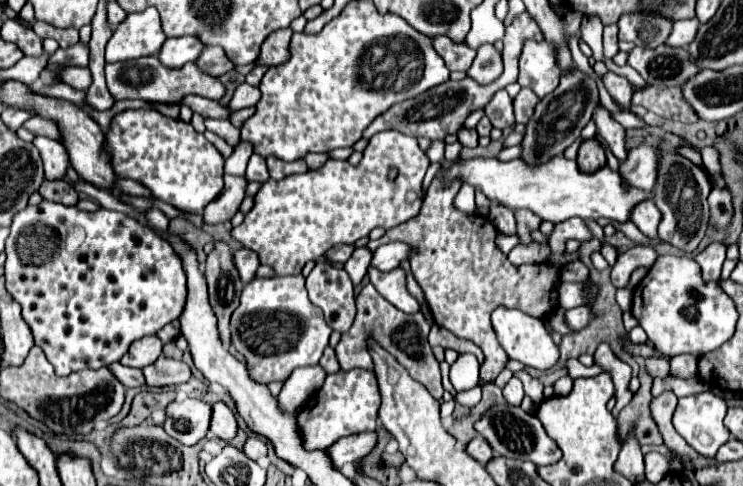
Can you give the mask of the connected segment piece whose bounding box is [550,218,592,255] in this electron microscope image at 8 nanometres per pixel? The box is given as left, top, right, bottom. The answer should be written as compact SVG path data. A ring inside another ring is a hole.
M572 218L568 222L556 224L554 234L550 238L550 248L553 254L560 255L566 252L566 242L568 240L578 240L578 242L588 242L592 240L592 232L586 226L584 220L580 218Z

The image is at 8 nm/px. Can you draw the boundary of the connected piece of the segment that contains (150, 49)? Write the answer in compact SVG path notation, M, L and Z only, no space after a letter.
M154 6L138 14L128 14L114 30L106 46L106 62L120 62L126 58L154 56L166 42L162 22Z

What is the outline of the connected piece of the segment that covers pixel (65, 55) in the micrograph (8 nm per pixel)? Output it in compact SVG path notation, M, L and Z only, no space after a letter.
M78 42L76 46L70 46L66 50L58 48L48 64L72 64L72 66L88 66L88 58L90 58L90 50L88 50L88 44L82 44Z

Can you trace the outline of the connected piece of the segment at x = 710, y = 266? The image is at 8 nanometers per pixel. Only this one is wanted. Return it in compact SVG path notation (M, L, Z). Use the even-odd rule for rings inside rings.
M714 242L706 250L702 250L696 262L702 266L704 280L720 280L724 260L726 260L726 244L722 242Z

